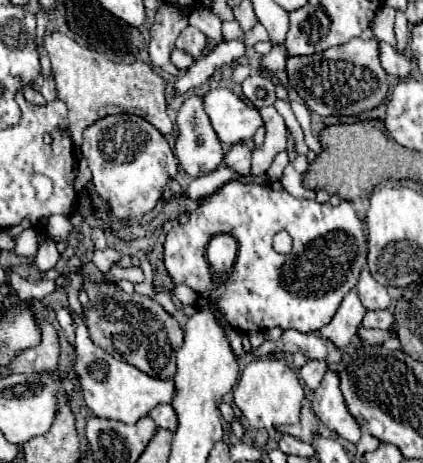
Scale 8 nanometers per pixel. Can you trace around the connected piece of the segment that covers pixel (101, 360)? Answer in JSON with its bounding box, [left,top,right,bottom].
[70,311,174,423]

